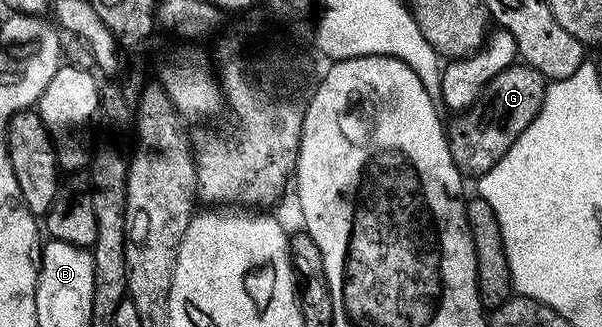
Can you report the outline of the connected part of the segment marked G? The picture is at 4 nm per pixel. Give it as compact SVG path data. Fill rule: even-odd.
M516 64L497 72L497 76L493 76L493 80L489 80L489 84L483 89L479 101L470 110L456 113L452 117L455 119L446 127L447 147L459 173L464 176L478 176L489 172L489 168L493 168L493 164L497 164L497 160L501 160L501 156L509 152L509 148L518 140L521 132L525 132L525 128L533 124L533 120L541 112L548 85L548 79L544 78L541 72L526 64Z

